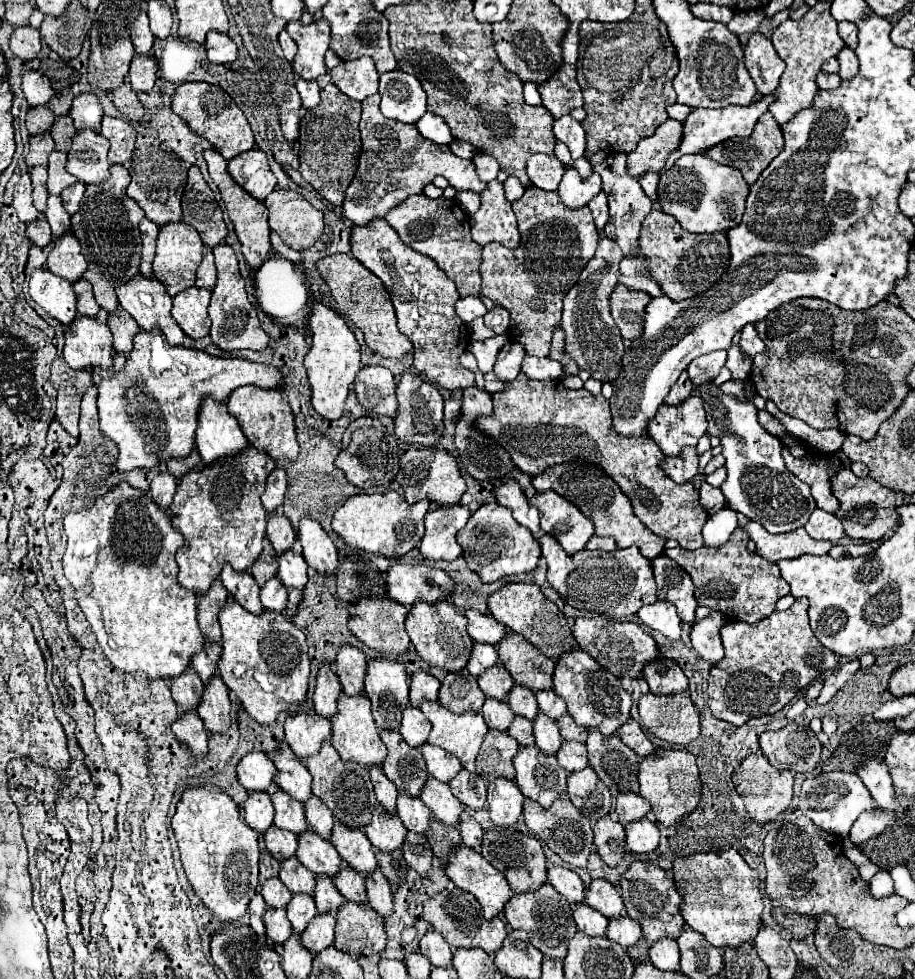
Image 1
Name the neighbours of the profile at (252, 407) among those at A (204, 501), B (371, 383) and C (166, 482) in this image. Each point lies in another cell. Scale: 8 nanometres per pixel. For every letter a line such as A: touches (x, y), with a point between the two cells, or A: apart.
A: touches (260, 449)
B: apart
C: apart

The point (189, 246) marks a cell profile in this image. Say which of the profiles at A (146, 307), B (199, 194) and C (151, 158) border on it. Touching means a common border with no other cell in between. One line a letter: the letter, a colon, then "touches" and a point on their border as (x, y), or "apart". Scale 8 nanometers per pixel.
A: touches (163, 286)
B: touches (195, 230)
C: touches (170, 221)

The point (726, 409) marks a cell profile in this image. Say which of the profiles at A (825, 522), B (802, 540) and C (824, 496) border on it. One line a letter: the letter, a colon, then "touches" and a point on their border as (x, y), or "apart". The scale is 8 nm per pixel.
A: touches (809, 517)
B: touches (772, 532)
C: touches (798, 478)

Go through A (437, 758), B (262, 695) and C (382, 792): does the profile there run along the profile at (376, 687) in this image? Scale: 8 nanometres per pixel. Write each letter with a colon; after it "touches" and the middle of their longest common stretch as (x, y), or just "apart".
A: apart
B: apart
C: apart

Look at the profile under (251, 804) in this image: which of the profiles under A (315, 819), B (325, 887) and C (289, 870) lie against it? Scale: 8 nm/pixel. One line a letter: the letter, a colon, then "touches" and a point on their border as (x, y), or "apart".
A: apart
B: apart
C: apart

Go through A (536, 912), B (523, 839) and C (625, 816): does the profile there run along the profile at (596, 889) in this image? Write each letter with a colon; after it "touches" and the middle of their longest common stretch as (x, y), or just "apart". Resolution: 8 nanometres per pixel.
A: apart
B: apart
C: apart

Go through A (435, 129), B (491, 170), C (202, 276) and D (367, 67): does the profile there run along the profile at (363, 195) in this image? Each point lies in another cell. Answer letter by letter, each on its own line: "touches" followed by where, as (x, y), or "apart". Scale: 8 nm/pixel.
A: touches (428, 138)
B: touches (476, 172)
C: apart
D: touches (369, 95)

